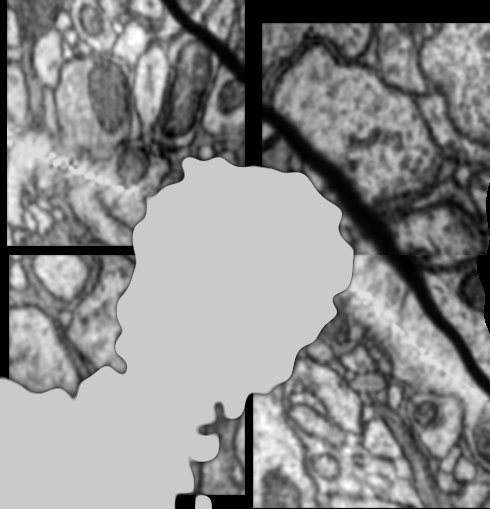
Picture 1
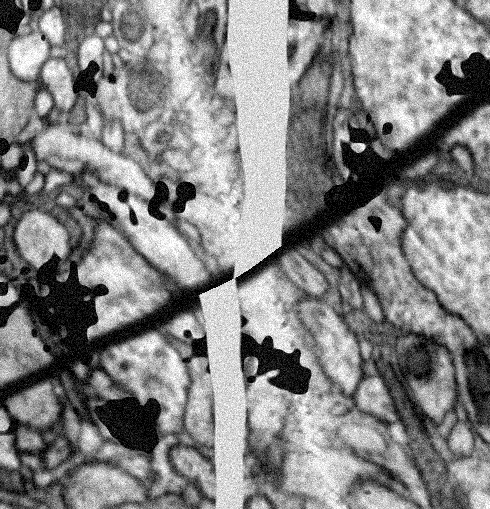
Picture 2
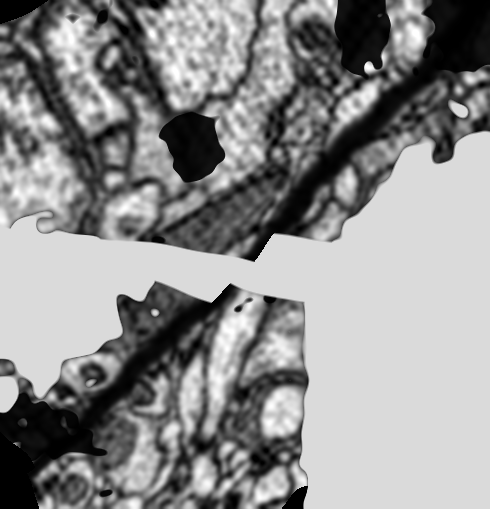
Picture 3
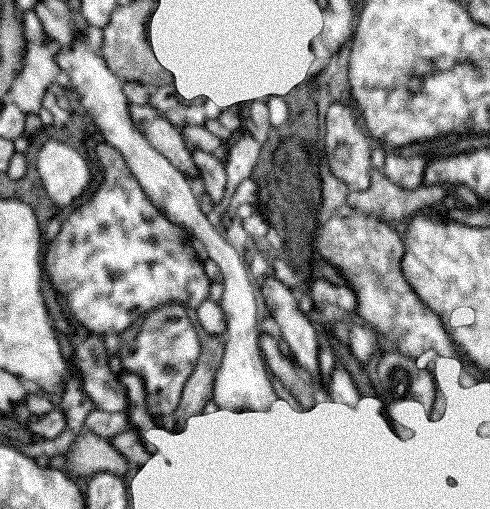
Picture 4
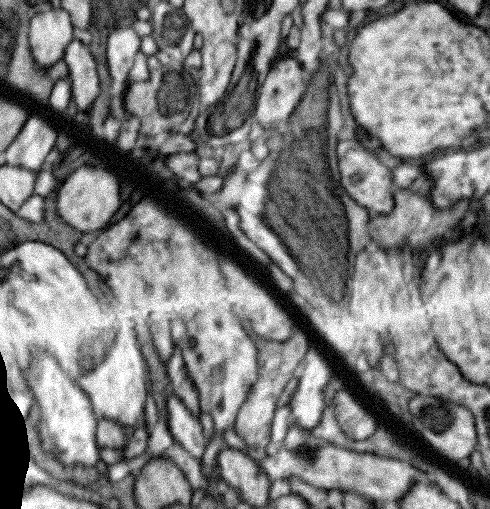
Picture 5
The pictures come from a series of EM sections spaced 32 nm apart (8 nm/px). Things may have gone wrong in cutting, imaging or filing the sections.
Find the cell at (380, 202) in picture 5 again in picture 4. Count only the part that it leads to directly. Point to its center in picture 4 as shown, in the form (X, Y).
(350, 159)

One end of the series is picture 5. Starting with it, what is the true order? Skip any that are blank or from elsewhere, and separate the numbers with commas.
5, 2, 3, 1, 4

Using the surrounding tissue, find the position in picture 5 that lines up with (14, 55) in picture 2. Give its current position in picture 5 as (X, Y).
(35, 30)

